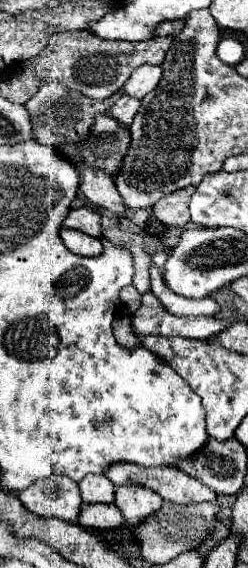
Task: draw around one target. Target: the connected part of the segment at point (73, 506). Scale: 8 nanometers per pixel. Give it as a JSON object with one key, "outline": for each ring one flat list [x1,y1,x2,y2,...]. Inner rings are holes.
{"outline":[[53,476,51,480,37,480,31,488,23,490,19,494,19,500,31,514,43,516,43,518,61,518,67,522,77,522,79,506,81,506,81,494,79,486,65,478,65,476]]}

